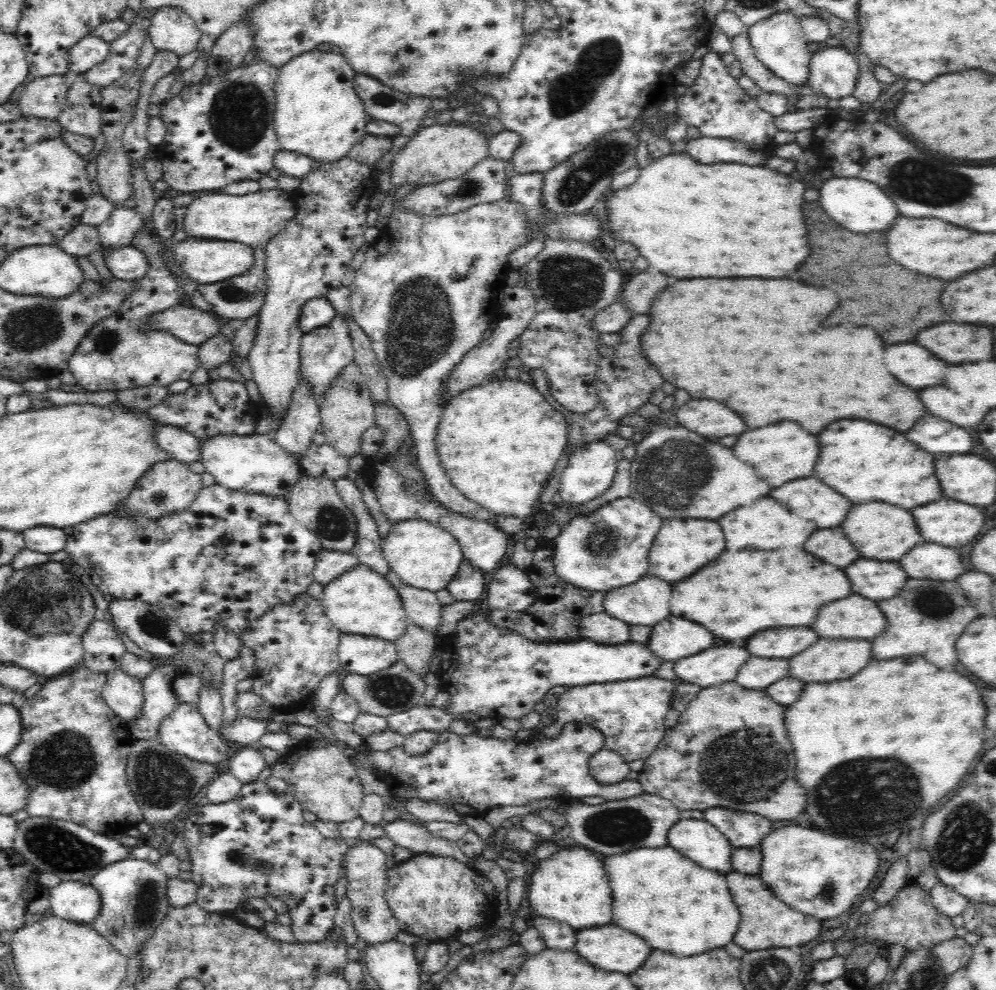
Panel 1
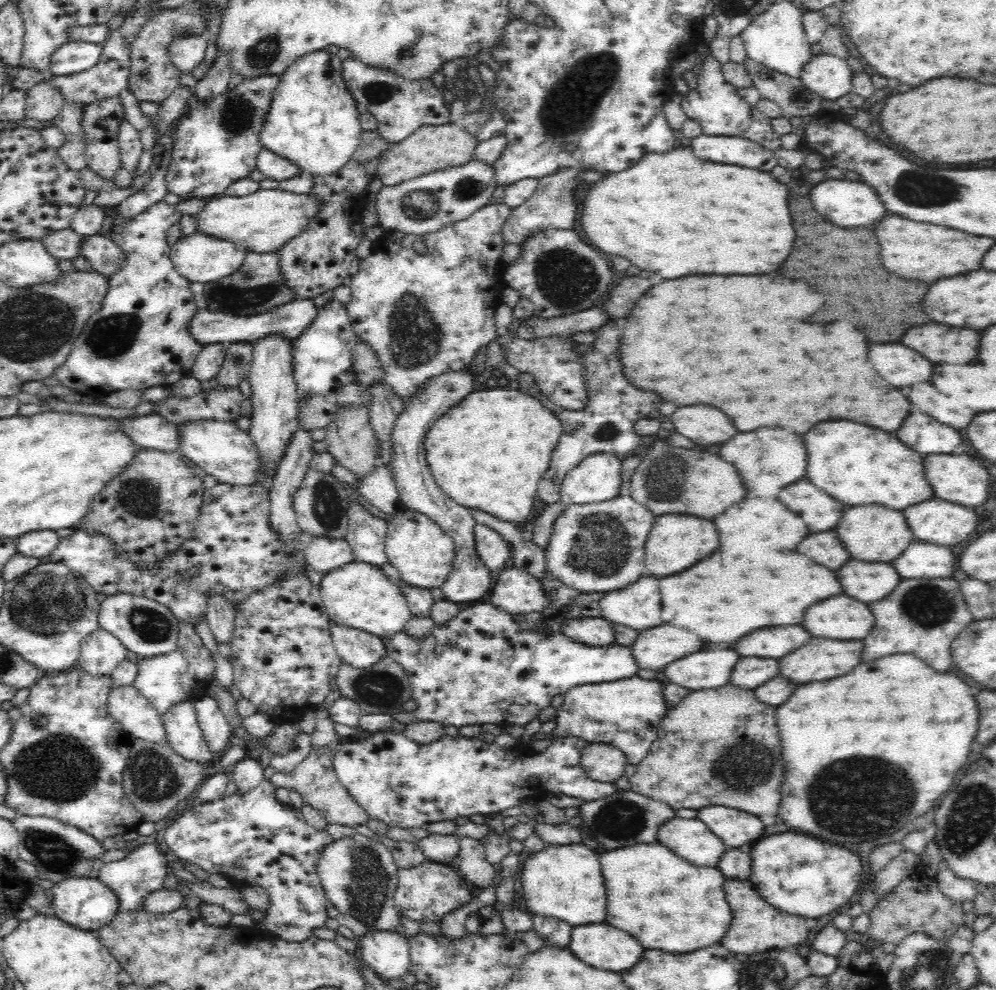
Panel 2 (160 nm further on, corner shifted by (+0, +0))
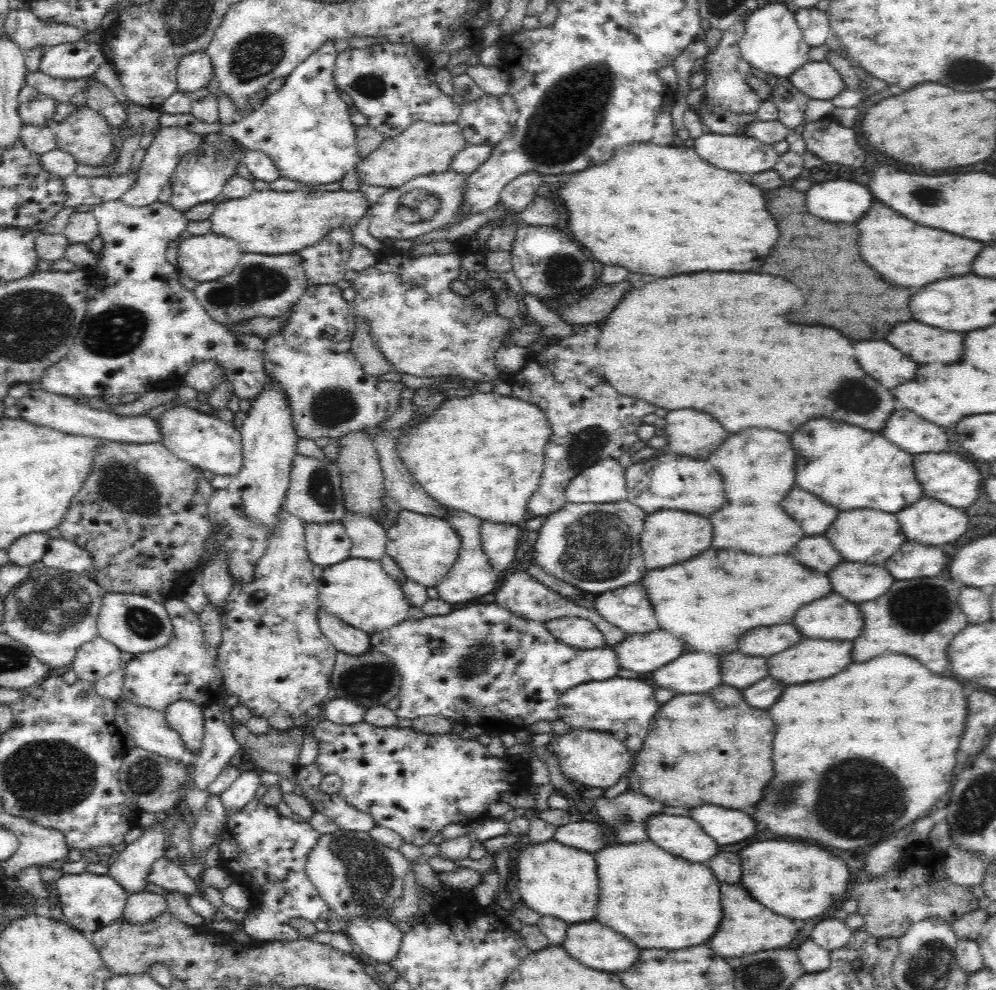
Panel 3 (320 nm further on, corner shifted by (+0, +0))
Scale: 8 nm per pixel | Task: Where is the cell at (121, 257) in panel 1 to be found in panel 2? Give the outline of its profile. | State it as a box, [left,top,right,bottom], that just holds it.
[78,234,124,277]

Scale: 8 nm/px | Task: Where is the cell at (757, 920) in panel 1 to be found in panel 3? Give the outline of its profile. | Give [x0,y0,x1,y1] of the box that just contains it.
[708,884,796,958]

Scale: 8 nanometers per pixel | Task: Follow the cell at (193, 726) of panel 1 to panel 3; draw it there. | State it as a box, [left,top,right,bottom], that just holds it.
[163,699,205,754]

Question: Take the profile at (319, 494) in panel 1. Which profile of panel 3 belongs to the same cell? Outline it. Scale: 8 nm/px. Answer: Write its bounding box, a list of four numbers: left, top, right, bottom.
[284,454,347,524]

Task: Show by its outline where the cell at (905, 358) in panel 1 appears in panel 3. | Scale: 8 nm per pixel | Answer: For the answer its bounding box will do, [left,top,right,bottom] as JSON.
[854,342,918,388]

